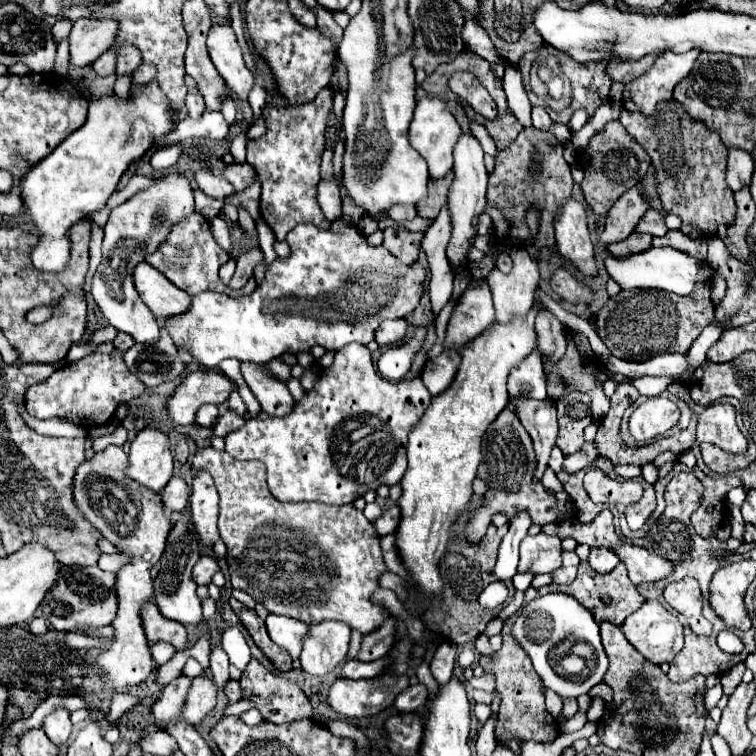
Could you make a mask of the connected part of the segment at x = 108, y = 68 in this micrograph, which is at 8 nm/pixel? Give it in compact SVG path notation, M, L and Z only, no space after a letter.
M109 49L109 51L105 51L95 63L93 63L93 71L97 73L97 75L113 75L115 73L115 51L113 49Z

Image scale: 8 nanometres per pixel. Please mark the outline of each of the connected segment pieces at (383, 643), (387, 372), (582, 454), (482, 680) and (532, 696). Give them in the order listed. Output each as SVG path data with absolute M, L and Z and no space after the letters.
M389 617L377 631L363 637L357 659L375 661L375 659L385 657L391 651L391 645L395 645L395 631L397 631L397 619Z
M413 337L413 341L409 345L403 345L403 347L393 347L393 349L387 349L381 357L379 357L379 371L385 379L391 379L391 381L399 381L405 377L405 373L409 371L411 367L411 359L413 355L419 351L423 343L423 337Z
M587 441L587 443L583 443L583 449L579 449L577 453L565 457L563 469L565 469L567 473L575 473L575 471L591 465L597 457L599 457L599 451L597 451L595 443L589 443L589 441Z
M485 673L483 677L473 677L473 679L469 679L469 683L473 685L475 689L483 689L483 691L489 691L489 693L493 693L495 691L495 677L493 677L493 673L489 675L489 673Z
M515 615L505 621L505 627L501 631L503 635L503 647L495 653L491 661L485 663L487 671L493 671L497 677L497 693L501 695L501 709L499 709L499 721L495 727L495 735L501 743L511 747L515 751L515 735L523 735L523 739L535 739L541 743L547 743L559 735L555 719L545 711L545 697L541 693L541 679L535 675L531 667L529 655L523 651L523 647L513 639L511 625L515 623Z

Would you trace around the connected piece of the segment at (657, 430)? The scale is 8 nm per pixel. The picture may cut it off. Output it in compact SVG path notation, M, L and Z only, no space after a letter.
M665 395L649 397L643 401L629 419L629 431L637 441L651 441L675 427L679 419L677 405Z

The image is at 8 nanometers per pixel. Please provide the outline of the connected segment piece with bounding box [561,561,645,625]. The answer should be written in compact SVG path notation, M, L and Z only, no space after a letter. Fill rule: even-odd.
M581 561L577 579L573 579L569 585L563 585L563 587L561 587L561 593L573 595L583 607L587 607L589 611L593 611L597 623L609 621L609 623L613 623L613 625L621 625L621 623L625 621L625 617L629 617L633 611L637 611L637 609L643 605L643 601L645 601L645 599L639 595L637 587L629 581L627 569L625 569L623 563L619 563L611 573L601 575L601 573L593 571L587 561ZM601 595L609 595L609 597L611 597L611 603L605 605L605 603L601 601Z

